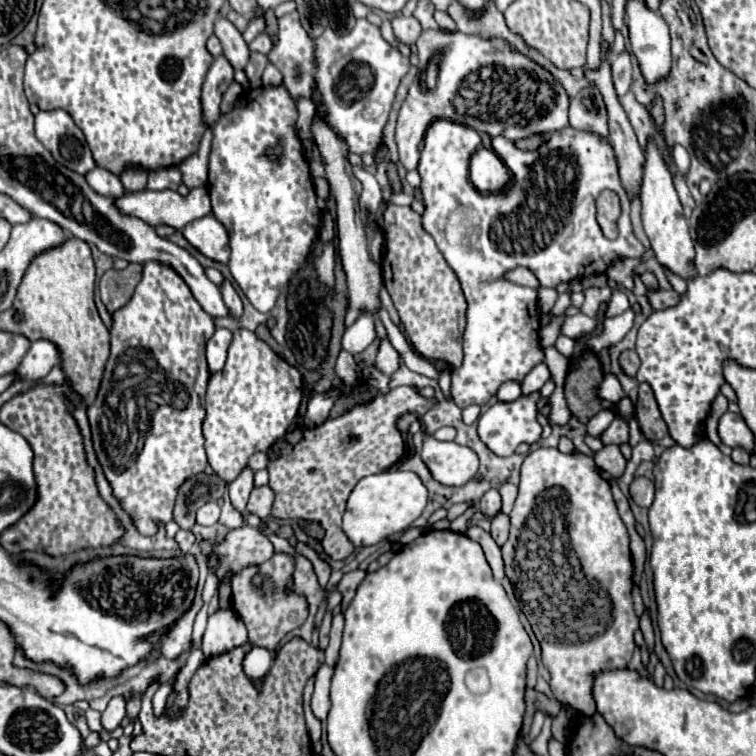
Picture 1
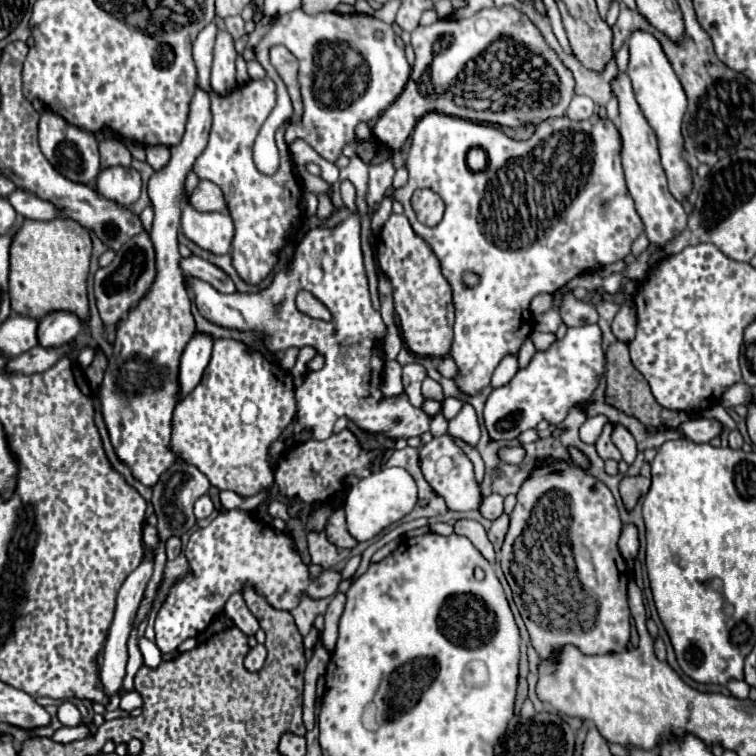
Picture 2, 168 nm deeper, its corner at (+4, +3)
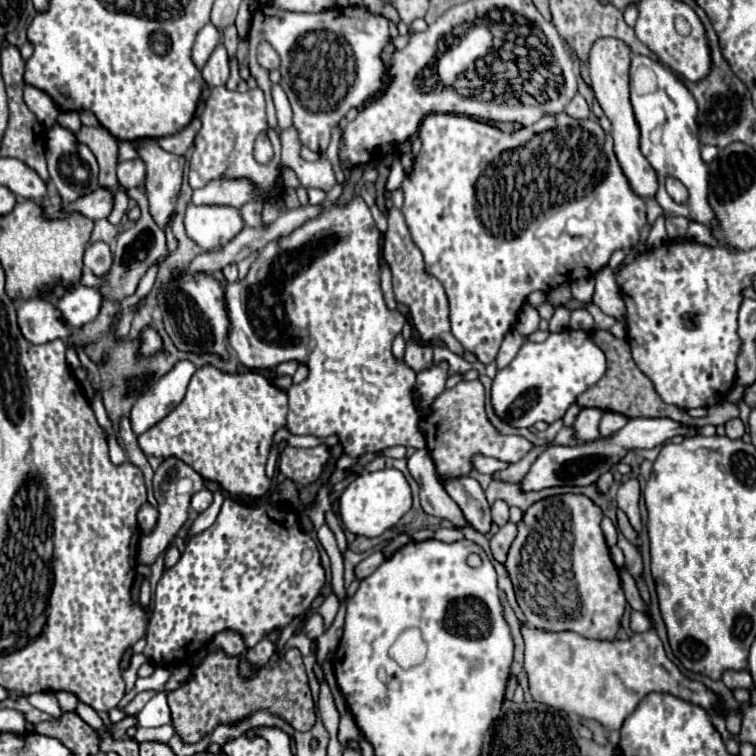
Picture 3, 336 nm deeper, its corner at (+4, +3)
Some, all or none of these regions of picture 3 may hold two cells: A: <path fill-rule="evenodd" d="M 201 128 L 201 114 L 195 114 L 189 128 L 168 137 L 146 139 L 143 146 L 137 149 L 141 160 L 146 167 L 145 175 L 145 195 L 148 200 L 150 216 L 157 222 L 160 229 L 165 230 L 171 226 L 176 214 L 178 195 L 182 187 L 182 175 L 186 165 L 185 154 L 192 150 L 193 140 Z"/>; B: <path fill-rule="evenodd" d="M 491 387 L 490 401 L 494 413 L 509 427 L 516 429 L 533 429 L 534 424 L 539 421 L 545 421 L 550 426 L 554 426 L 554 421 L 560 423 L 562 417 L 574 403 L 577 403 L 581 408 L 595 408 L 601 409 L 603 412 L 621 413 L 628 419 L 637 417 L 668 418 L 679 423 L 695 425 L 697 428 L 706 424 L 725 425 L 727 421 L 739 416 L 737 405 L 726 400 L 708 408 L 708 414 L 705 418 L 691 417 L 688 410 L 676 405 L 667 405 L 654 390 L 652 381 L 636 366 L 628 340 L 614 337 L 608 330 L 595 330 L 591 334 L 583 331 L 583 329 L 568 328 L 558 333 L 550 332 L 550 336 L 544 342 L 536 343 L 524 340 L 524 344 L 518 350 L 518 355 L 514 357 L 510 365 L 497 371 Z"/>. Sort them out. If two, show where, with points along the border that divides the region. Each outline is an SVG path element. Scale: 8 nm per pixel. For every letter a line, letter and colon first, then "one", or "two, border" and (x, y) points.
A: two, border (154, 140), (164, 150), (184, 155)
B: two, border (592, 334), (591, 339), (604, 354), (606, 369), (601, 377), (576, 400), (577, 402)

